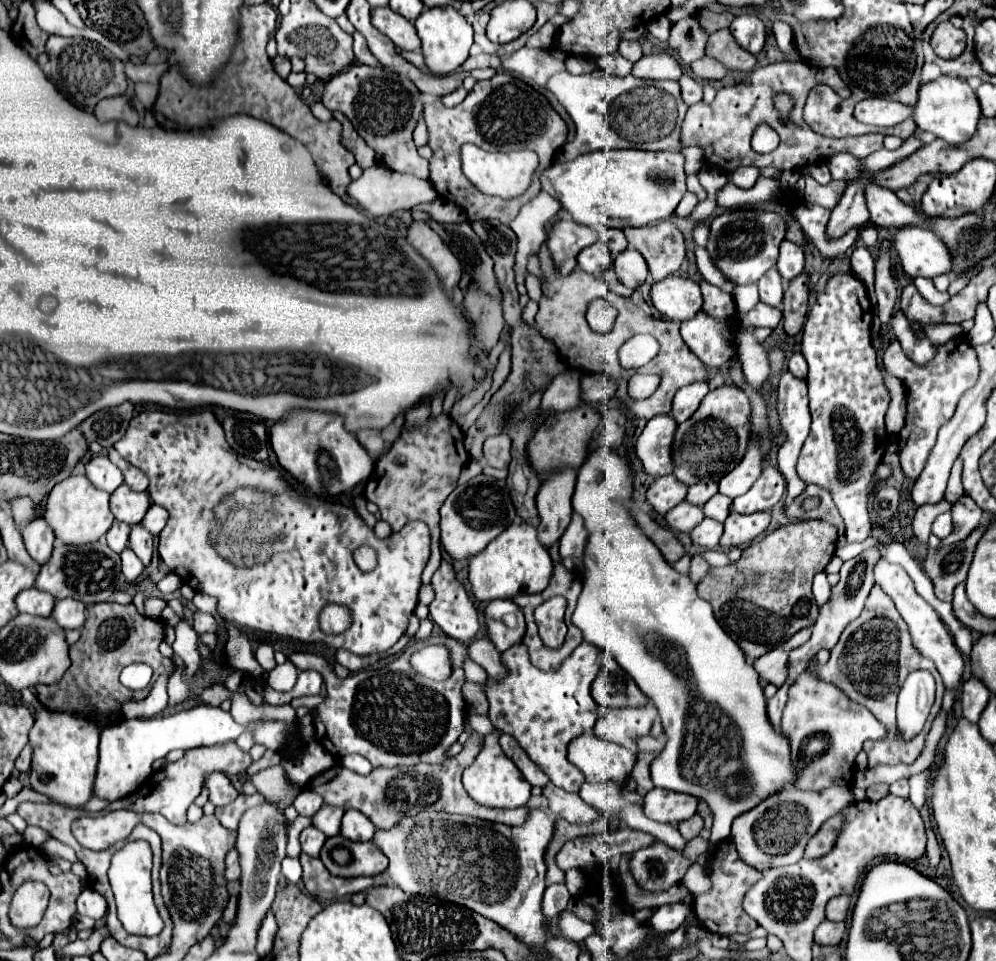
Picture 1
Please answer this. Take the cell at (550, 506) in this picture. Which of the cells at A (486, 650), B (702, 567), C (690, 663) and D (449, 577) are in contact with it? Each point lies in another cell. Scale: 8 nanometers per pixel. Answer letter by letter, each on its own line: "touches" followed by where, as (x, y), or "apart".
A: apart
B: apart
C: touches (573, 492)
D: apart

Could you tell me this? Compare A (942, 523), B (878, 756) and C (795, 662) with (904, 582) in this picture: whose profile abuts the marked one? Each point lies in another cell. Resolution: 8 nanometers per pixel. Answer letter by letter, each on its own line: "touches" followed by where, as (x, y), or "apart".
A: apart
B: touches (908, 628)
C: touches (873, 571)

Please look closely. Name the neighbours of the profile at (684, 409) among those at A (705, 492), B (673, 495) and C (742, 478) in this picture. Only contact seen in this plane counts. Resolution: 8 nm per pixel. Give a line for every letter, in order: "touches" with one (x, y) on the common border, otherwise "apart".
A: apart
B: apart
C: apart

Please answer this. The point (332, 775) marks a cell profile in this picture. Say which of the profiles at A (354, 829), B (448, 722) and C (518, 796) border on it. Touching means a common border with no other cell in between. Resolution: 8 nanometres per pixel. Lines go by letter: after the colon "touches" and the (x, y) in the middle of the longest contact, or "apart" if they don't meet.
A: touches (364, 814)
B: touches (412, 765)
C: touches (471, 796)

